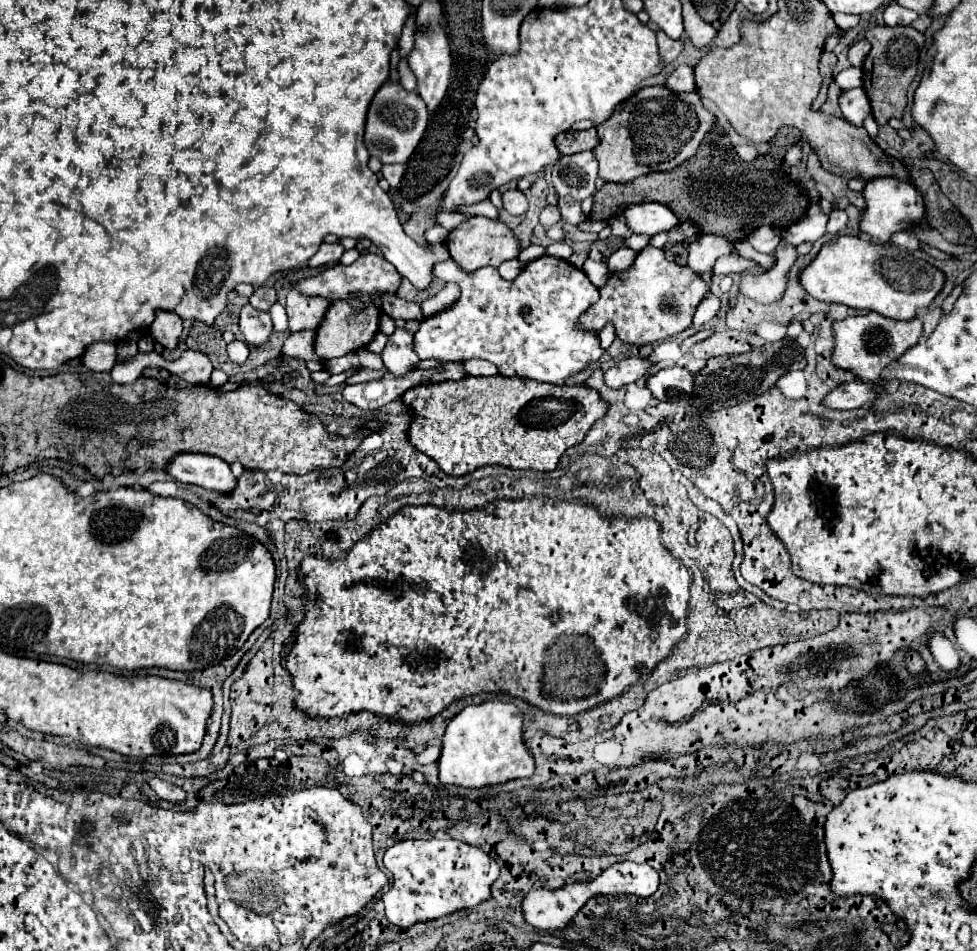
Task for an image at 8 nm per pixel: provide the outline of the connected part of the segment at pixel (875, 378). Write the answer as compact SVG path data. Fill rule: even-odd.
M868 313L868 315L856 315L846 317L842 321L832 323L834 333L834 351L832 351L832 363L844 371L854 373L862 383L868 385L880 385L882 383L882 369L894 363L904 351L908 351L912 345L918 343L922 337L922 321L892 321L888 317Z

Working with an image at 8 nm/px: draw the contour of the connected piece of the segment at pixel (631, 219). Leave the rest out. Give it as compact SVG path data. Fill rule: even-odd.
M638 203L632 207L626 207L624 213L628 229L636 235L656 235L660 231L670 231L678 225L676 215L660 203Z

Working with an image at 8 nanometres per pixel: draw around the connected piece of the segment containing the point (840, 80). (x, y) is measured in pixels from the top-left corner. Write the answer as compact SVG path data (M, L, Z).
M848 67L840 73L836 73L834 83L840 89L852 89L852 87L860 87L862 85L862 71L858 67Z

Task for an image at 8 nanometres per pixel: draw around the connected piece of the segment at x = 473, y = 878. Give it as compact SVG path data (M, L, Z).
M456 839L398 841L386 849L384 867L394 879L392 887L382 895L386 919L400 929L476 907L490 899L490 885L500 875L500 865L488 853Z

